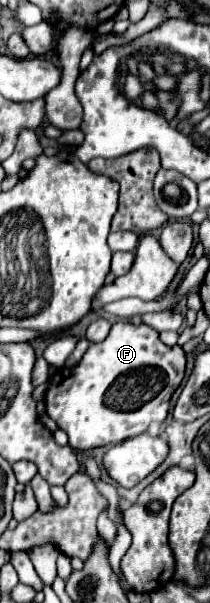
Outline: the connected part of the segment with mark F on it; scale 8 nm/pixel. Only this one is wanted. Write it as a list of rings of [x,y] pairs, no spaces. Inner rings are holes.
[[[116,322],[110,330],[110,334],[104,338],[104,342],[98,342],[98,344],[90,344],[90,348],[86,350],[86,354],[82,356],[82,360],[74,366],[74,368],[58,368],[50,380],[48,380],[48,388],[46,388],[46,396],[44,396],[44,404],[46,404],[46,414],[58,424],[60,430],[64,430],[68,434],[68,440],[70,440],[70,446],[76,448],[76,450],[92,450],[92,448],[102,448],[102,446],[108,446],[108,444],[120,444],[128,438],[134,438],[142,432],[148,430],[148,426],[152,422],[164,422],[166,416],[168,416],[168,410],[170,410],[170,398],[174,394],[174,390],[180,386],[182,378],[184,378],[184,370],[186,370],[186,354],[184,350],[176,344],[174,348],[172,346],[166,346],[160,338],[158,338],[158,332],[152,330],[150,326],[146,324],[132,324],[132,322]]]

